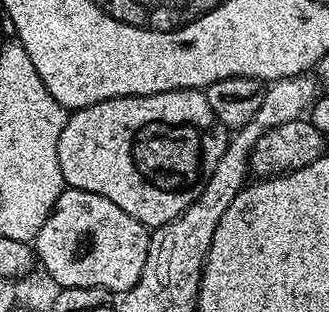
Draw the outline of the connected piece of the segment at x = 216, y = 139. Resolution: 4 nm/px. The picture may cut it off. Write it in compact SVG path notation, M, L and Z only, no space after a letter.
M185 90L182 92L159 92L149 96L119 96L103 100L97 104L91 104L85 108L77 108L69 115L66 126L62 130L62 138L58 138L58 166L62 166L62 178L69 188L78 190L90 190L90 194L102 194L102 198L110 198L114 206L126 210L130 218L138 218L144 227L149 230L161 228L166 222L178 218L193 202L206 190L206 182L214 174L214 166L222 162L222 154L226 150L230 139L229 129L218 122L214 110L210 110L210 102L206 102L203 91Z

